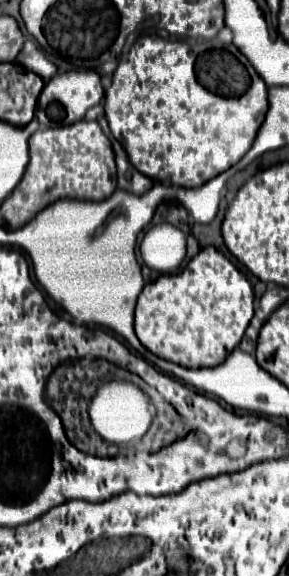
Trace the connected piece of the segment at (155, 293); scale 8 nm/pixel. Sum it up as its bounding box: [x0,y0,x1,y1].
[136,246,254,368]

